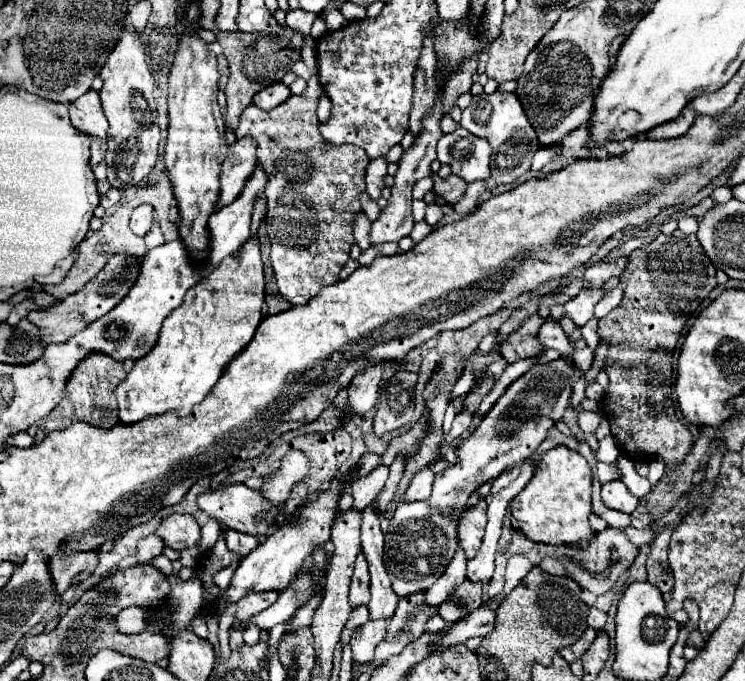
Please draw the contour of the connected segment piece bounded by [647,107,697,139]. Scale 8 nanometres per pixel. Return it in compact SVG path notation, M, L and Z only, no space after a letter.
M685 107L683 113L677 119L673 119L673 121L669 121L665 125L659 125L655 129L651 129L647 133L647 137L651 137L651 139L675 139L675 137L681 137L693 125L695 117L697 117L697 113L695 111L689 111Z

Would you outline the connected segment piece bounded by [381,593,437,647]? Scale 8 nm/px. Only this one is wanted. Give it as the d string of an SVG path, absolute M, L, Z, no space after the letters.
M423 593L411 597L401 597L395 615L389 619L387 635L381 641L381 647L405 647L415 641L423 631L425 623L437 609L431 609L423 601Z

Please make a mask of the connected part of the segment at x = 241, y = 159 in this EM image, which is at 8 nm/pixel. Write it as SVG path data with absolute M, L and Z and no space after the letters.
M251 137L237 139L233 145L229 145L227 159L221 167L219 205L227 205L237 199L255 167L257 167L257 145L255 141L251 141Z

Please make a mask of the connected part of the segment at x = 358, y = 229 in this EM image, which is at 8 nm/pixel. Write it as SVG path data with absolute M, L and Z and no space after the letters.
M365 213L357 215L355 225L353 225L353 233L355 233L355 241L357 241L357 245L359 245L361 251L369 249L369 245L371 245L371 243L369 243L369 237L367 237L369 227L371 227L371 221L365 217Z

